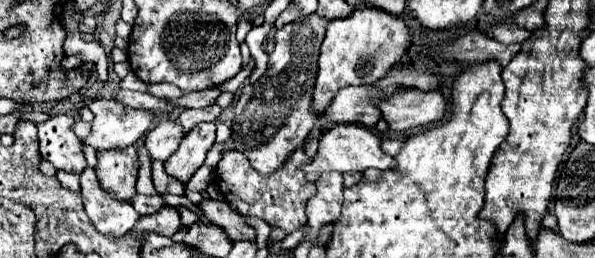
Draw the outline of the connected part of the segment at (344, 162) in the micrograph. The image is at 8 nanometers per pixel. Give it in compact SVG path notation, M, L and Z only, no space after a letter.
M337 125L333 129L329 129L321 139L319 139L319 151L317 157L313 159L313 163L301 167L305 173L351 173L351 171L365 171L369 167L375 169L393 169L395 167L395 159L387 153L381 151L381 139L367 131L365 127L359 125Z

